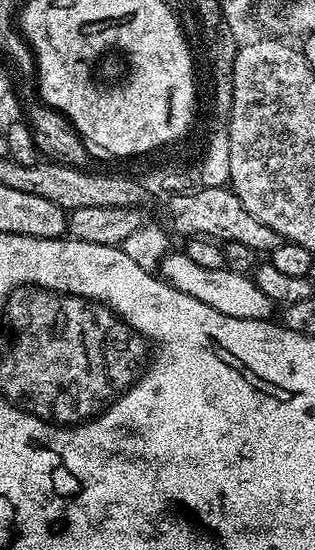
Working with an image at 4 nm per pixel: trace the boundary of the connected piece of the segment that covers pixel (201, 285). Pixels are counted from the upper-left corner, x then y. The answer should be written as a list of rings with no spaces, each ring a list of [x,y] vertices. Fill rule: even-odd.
[[[183,252],[169,253],[162,263],[163,270],[163,281],[178,288],[178,292],[186,292],[186,296],[194,296],[194,300],[202,300],[202,304],[210,304],[210,308],[222,312],[222,316],[234,316],[234,320],[268,320],[273,317],[274,303],[270,296],[266,296],[266,292],[258,288],[255,277],[248,274],[227,268],[202,268]]]

